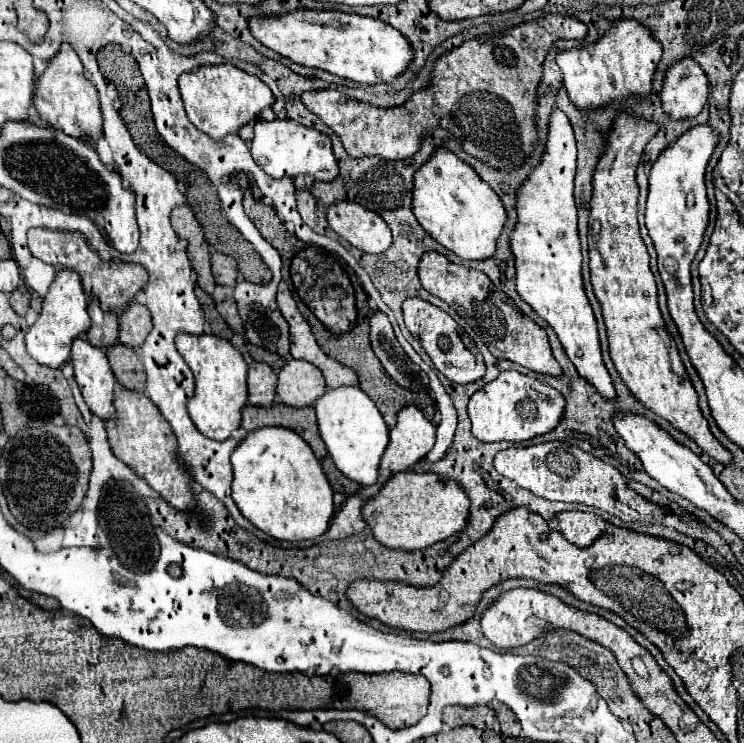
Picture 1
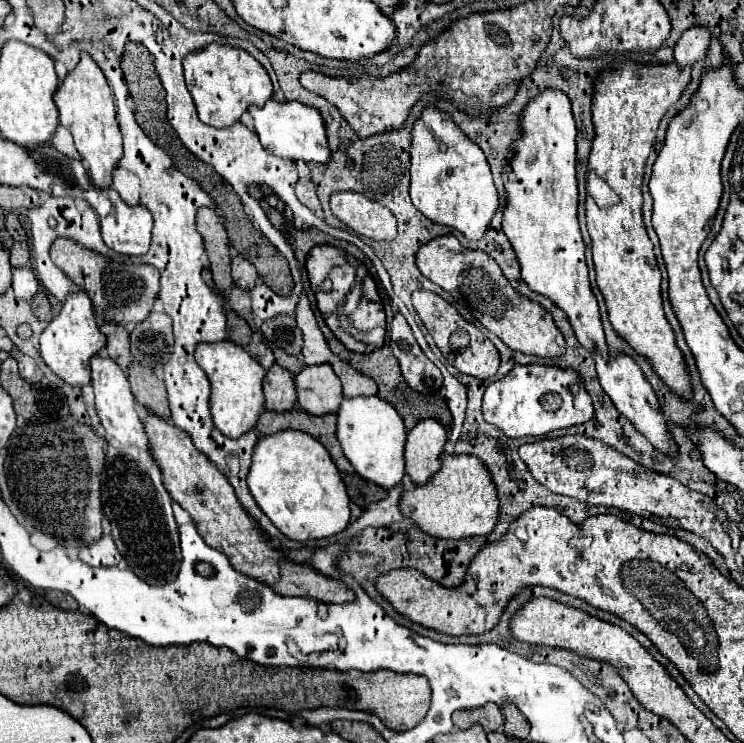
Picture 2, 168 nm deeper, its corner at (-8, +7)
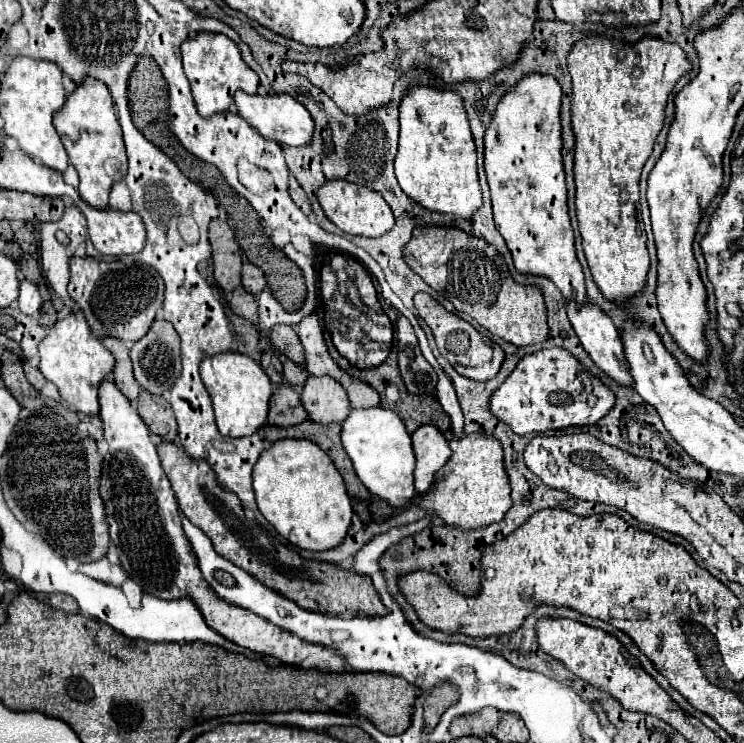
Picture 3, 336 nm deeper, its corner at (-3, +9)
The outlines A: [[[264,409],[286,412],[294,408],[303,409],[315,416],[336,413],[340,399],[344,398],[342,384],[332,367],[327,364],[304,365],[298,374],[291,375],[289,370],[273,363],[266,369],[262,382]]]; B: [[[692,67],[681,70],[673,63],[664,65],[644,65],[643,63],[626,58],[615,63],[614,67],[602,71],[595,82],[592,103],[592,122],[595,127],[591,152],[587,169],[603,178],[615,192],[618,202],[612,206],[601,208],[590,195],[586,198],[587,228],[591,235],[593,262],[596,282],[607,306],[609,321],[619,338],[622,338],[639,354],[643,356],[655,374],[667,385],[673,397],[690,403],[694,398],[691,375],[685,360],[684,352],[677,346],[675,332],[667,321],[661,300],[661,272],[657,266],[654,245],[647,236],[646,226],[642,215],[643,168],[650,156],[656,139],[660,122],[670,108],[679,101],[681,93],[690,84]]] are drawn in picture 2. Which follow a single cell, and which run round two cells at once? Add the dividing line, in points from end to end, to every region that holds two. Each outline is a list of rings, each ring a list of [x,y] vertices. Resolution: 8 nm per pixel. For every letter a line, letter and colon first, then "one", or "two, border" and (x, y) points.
A: two, border (294, 375), (293, 383), (296, 391), (295, 404), (297, 407)
B: one

